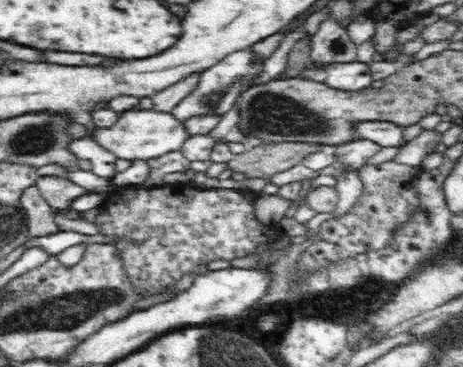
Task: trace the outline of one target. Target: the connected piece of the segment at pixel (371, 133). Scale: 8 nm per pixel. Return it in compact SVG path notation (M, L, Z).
M356 121L352 123L353 131L356 131L357 137L362 140L369 140L382 148L404 146L402 139L402 129L395 123L389 121Z

